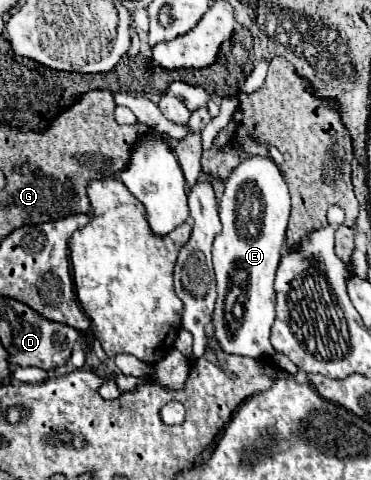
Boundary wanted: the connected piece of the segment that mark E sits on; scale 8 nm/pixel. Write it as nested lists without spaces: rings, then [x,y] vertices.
[[[254,156],[248,158],[246,162],[240,162],[226,180],[226,190],[220,202],[222,232],[220,236],[216,236],[212,246],[212,262],[218,290],[216,308],[212,314],[214,340],[226,354],[250,356],[256,360],[274,356],[274,348],[270,346],[268,340],[270,326],[274,322],[274,274],[284,250],[288,216],[290,216],[290,194],[276,164],[264,156]]]

